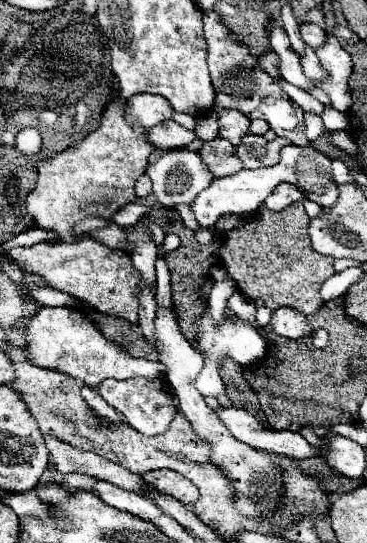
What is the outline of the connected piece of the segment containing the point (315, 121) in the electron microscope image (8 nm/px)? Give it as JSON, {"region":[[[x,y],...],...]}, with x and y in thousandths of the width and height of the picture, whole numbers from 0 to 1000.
{"region":[[[834,210],[828,217],[834,217],[834,232],[839,232],[839,258],[845,258],[845,262],[856,262],[877,243],[888,243],[883,232],[877,232],[877,217],[872,217],[872,214],[861,214],[861,210]]]}

